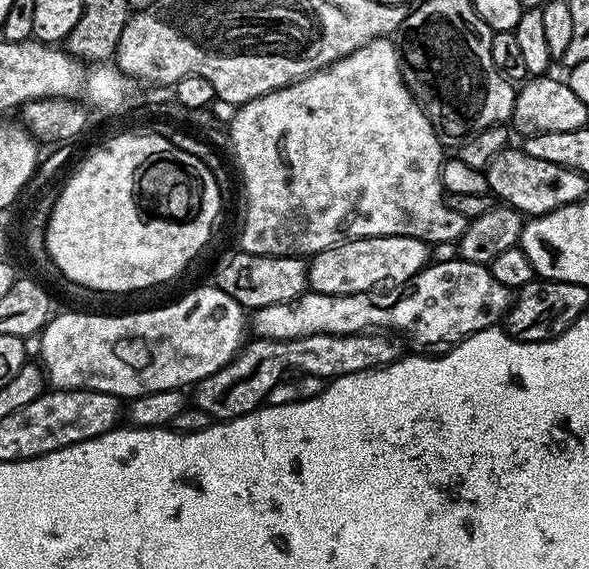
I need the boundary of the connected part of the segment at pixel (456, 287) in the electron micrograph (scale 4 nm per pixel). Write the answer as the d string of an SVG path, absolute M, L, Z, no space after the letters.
M454 258L440 260L437 264L436 261L429 263L428 267L414 274L414 278L393 283L383 290L359 292L349 296L331 296L309 290L296 300L278 302L274 306L262 306L251 313L250 328L251 331L252 328L256 331L253 333L261 340L289 340L323 332L354 334L369 330L391 330L401 337L409 336L416 344L455 346L468 336L473 336L475 332L497 327L512 307L513 299L513 293L506 286L502 286L502 282L494 279L494 274L490 274L487 264Z

